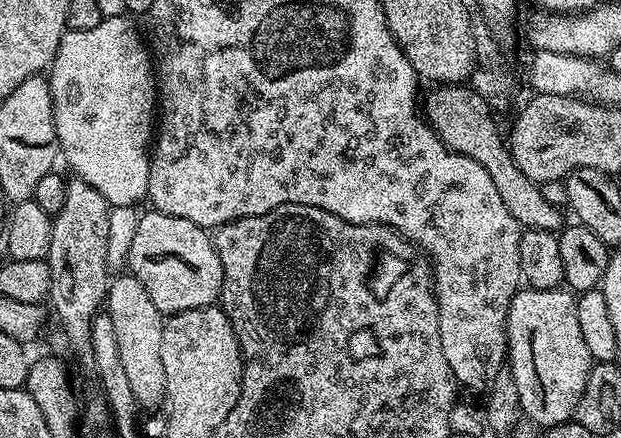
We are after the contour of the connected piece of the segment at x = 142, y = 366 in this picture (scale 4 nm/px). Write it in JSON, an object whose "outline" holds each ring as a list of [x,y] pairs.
{"outline":[[[122,272],[106,288],[105,313],[112,316],[116,331],[116,348],[120,348],[120,361],[128,376],[132,396],[136,396],[139,407],[161,407],[166,399],[164,384],[164,363],[160,361],[160,347],[164,337],[164,316],[156,308],[152,296],[144,289],[144,284],[129,272]]]}

